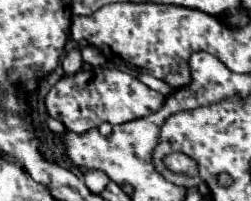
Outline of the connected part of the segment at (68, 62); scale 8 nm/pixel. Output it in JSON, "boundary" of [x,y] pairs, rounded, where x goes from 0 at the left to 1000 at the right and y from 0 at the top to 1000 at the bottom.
{"boundary":[[[287,244],[287,254],[271,254],[263,284],[247,294],[247,343],[255,343],[263,373],[295,373],[295,363],[319,353],[327,313],[335,313],[335,303],[327,303],[327,274],[319,274],[319,244]]]}

